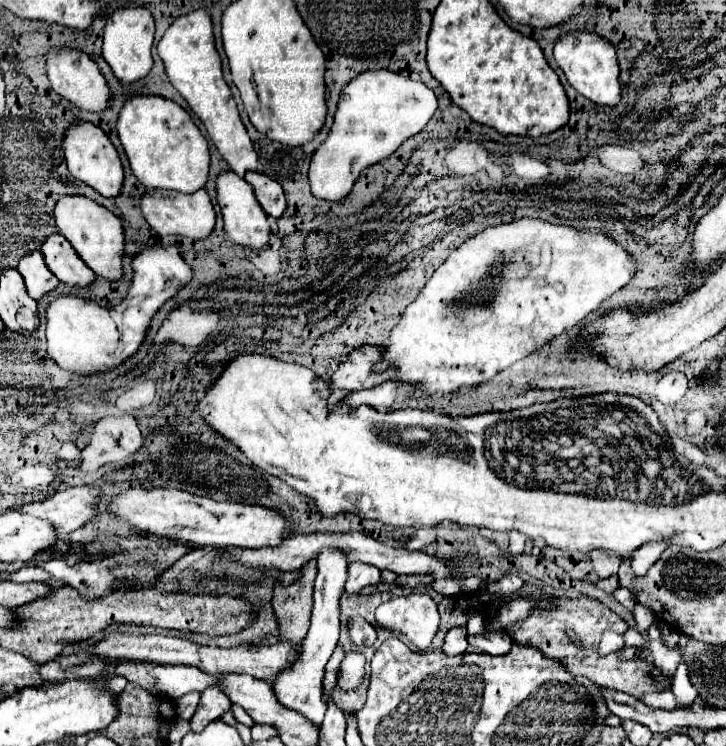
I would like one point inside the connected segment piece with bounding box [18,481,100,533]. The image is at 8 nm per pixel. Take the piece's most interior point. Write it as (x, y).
(69, 509)

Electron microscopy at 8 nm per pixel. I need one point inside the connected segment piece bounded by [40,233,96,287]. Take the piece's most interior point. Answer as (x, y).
(62, 260)

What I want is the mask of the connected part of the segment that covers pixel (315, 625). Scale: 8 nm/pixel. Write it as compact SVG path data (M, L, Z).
M328 547L318 553L318 577L314 581L314 609L312 609L312 623L308 635L302 641L302 653L296 659L294 667L284 671L274 679L274 693L278 701L304 717L308 717L314 725L320 725L326 713L326 703L322 701L322 679L324 679L324 665L328 663L340 635L340 597L344 593L344 583L348 579L348 561L342 551Z

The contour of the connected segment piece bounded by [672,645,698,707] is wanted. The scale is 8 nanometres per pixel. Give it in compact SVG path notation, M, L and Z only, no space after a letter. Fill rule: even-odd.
M674 645L674 651L680 653L680 663L678 663L678 669L672 677L672 693L676 695L676 699L680 703L684 703L684 707L690 707L698 695L698 691L694 691L694 685L690 683L690 677L688 677L688 667L686 667L686 661L682 659L682 647L680 645Z

